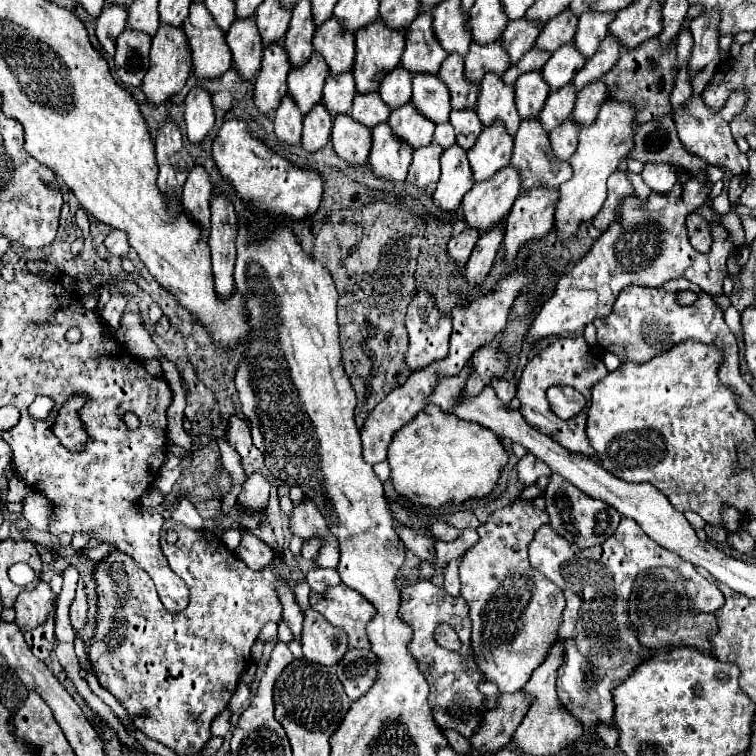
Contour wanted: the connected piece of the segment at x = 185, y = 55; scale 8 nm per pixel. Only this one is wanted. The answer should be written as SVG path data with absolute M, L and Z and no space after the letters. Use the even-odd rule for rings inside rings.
M161 25L157 35L151 39L149 71L145 73L145 79L141 85L141 89L147 97L147 103L151 107L157 107L157 105L165 103L169 97L177 95L183 89L189 73L191 73L191 51L187 47L187 37L183 35L183 29Z

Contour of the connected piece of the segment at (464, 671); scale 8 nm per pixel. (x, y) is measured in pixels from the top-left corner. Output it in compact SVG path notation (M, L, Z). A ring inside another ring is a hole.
M423 579L415 585L401 589L399 617L413 629L413 639L407 647L429 683L429 705L433 709L435 723L441 729L455 729L463 737L471 737L473 731L479 727L479 711L485 711L485 705L481 701L481 693L477 691L477 683L483 679L483 675L479 675L469 647L471 619L467 603L461 597L453 597L445 589L435 587L431 581ZM441 623L447 623L457 631L463 643L461 651L447 651L433 639L433 633Z

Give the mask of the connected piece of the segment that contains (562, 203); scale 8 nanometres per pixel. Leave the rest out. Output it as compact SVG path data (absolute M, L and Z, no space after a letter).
M605 101L595 123L587 127L587 131L579 133L577 151L571 155L569 163L573 167L573 177L557 187L559 201L555 207L555 225L553 233L557 241L567 241L577 235L583 219L593 219L595 213L603 207L607 199L607 177L617 169L619 161L633 147L633 107L619 101Z

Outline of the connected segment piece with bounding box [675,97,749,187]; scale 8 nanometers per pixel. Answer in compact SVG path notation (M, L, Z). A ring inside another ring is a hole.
M691 97L679 111L675 111L675 125L677 125L677 133L679 133L679 139L681 139L683 147L691 155L701 157L705 163L715 165L715 167L719 167L723 171L725 187L729 185L731 177L747 175L747 171L749 171L749 157L745 153L741 153L739 147L735 145L735 139L731 137L727 121L719 113L711 111L703 103L701 97Z

